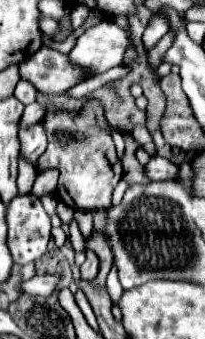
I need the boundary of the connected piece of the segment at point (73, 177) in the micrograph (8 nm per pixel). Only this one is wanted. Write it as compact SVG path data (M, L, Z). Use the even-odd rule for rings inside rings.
M97 100L87 102L85 110L77 114L45 114L43 124L47 130L49 146L45 154L39 158L37 170L59 170L59 188L63 188L65 192L55 192L55 196L73 210L111 208L111 194L115 184L122 179L123 170L101 104ZM67 118L71 118L73 124L67 124Z

